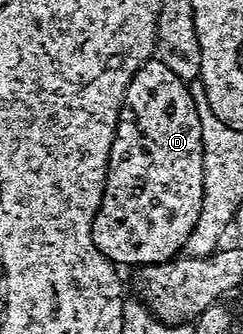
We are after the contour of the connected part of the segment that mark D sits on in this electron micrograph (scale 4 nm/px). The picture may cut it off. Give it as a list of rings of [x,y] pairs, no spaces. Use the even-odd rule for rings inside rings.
[[[155,58],[134,74],[120,107],[114,142],[110,146],[104,196],[94,218],[94,246],[117,266],[166,263],[185,251],[190,234],[202,214],[202,126],[194,106],[192,89],[170,66]]]

